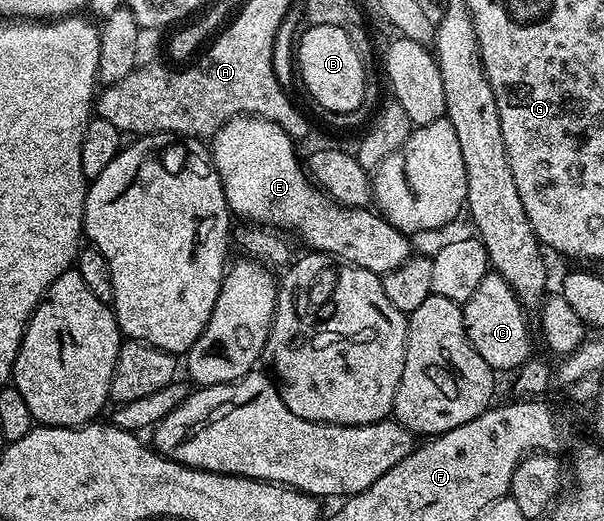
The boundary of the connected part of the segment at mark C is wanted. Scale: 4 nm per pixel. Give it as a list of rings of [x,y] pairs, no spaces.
[[[489,271],[477,291],[469,295],[467,301],[462,302],[463,322],[465,323],[465,335],[469,335],[469,343],[489,363],[489,367],[496,371],[512,369],[518,371],[532,360],[531,333],[527,330],[527,317],[525,307],[517,299],[513,287],[497,272]]]

